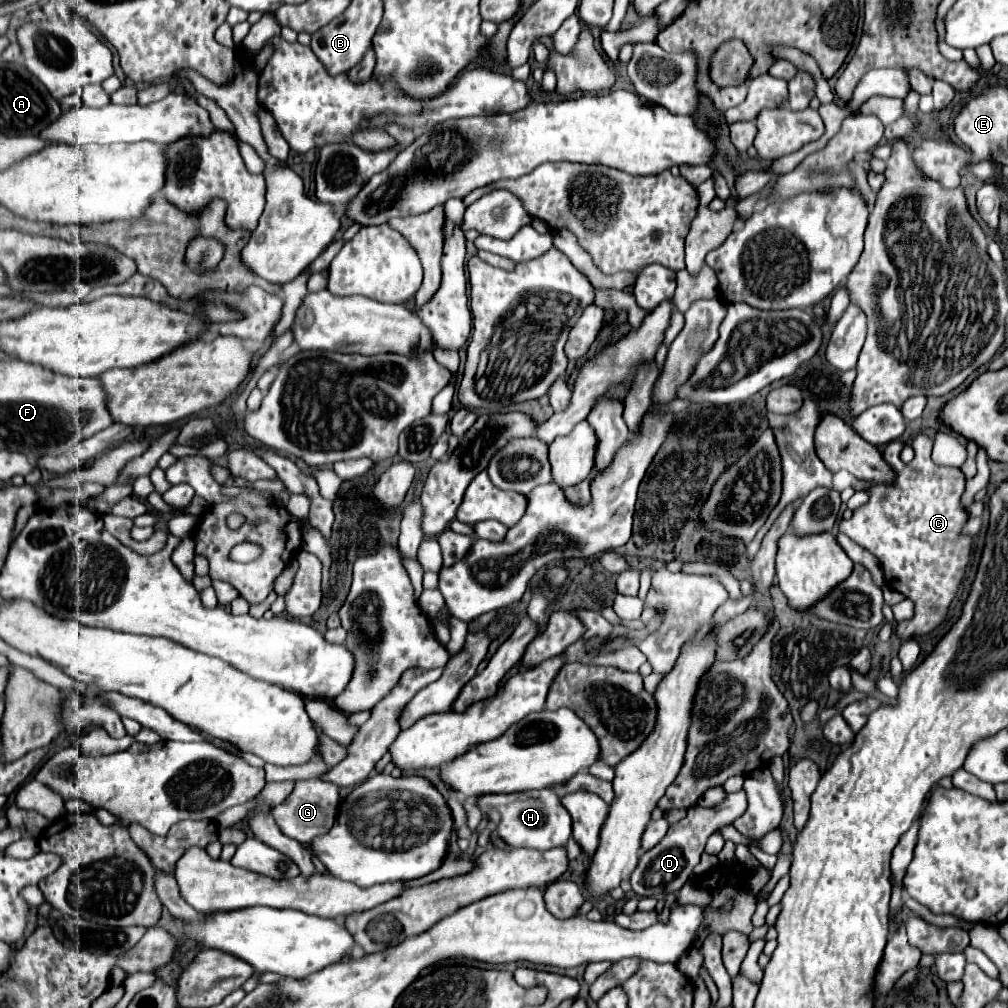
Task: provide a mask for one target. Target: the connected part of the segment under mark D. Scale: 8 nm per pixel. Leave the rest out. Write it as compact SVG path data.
M738 791L738 793L730 793L728 797L724 797L722 803L714 805L714 807L700 807L700 805L694 805L692 809L688 809L688 815L670 825L666 837L656 845L652 847L650 851L642 853L640 855L640 861L630 877L630 883L632 883L632 889L638 897L656 897L656 899L662 899L664 893L678 893L684 883L690 879L692 875L692 869L698 865L700 861L700 855L704 851L704 845L706 845L706 839L722 825L726 823L732 823L736 817L740 817L744 811L746 811L746 791Z

